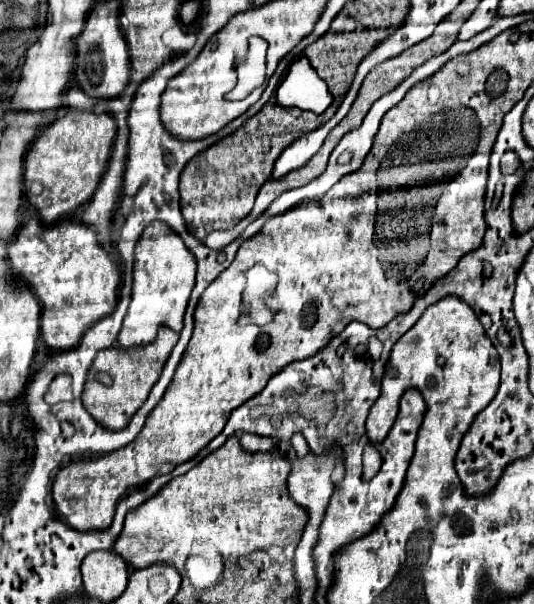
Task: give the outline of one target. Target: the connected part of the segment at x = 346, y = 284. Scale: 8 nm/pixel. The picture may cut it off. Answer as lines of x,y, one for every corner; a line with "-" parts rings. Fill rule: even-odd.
339,199
327,205
313,205
313,207
295,207
283,215
271,217
263,229
253,235
251,239
243,241
233,263
209,285
209,289
201,295
195,307
195,329
193,337
183,353
183,361
175,371
175,377
165,391
163,399
157,407
149,413
143,431
131,443
121,447
115,453
105,453
93,459
79,459
71,461
69,465
61,467
53,483
53,501
57,513
69,523
69,527
77,531
91,531
91,529
105,529
113,519
113,509
117,501
137,485
151,481
157,475
171,473
179,463
193,459
223,427
229,419
231,411
237,409
241,403
257,395
269,381
271,375
279,373
285,365
293,361
307,359
323,349
347,323
359,321
379,329
387,325
393,313
393,297
395,293
389,291
389,277
393,267
397,269
397,257
391,261
385,257
381,249
381,257
377,257
377,249
373,249
373,215
365,217
363,223
345,225
345,215
339,213
-
253,265
265,265
269,271
279,275
277,291
275,291
275,311
273,321
267,325
243,325
237,323
239,317
245,313
241,303
241,293
245,287
245,271

